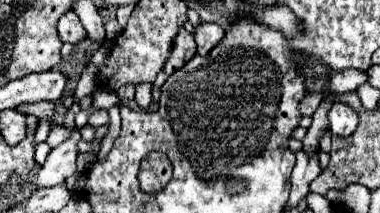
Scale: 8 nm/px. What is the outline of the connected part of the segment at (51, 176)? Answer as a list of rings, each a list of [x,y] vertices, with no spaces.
[[[73,130],[65,142],[61,142],[59,146],[55,146],[49,152],[43,168],[37,172],[37,184],[39,186],[61,184],[61,182],[65,182],[65,178],[69,178],[71,174],[77,172],[75,158],[77,158],[79,140],[81,140],[79,130]]]

